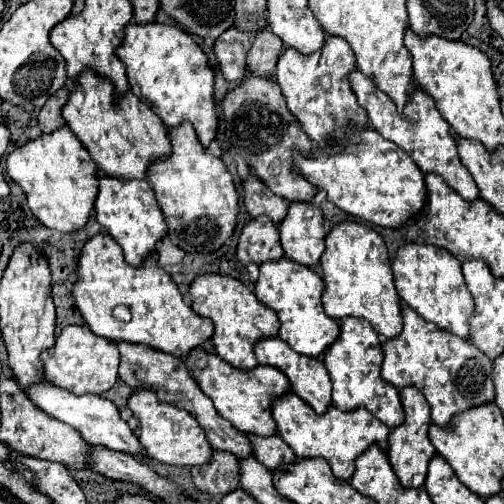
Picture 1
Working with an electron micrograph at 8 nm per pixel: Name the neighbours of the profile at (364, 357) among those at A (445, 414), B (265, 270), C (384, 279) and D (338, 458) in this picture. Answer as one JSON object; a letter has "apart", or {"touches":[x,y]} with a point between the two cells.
{"A":{"touches":[380,367]},"B":{"touches":[333,340]},"C":{"touches":[364,320]},"D":{"touches":[368,412]}}

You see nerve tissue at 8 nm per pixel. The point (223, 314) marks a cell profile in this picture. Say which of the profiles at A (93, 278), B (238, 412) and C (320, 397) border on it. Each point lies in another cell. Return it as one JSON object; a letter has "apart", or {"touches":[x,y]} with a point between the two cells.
{"A":{"touches":[204,316]},"B":{"touches":[232,364]},"C":{"touches":[258,341]}}

